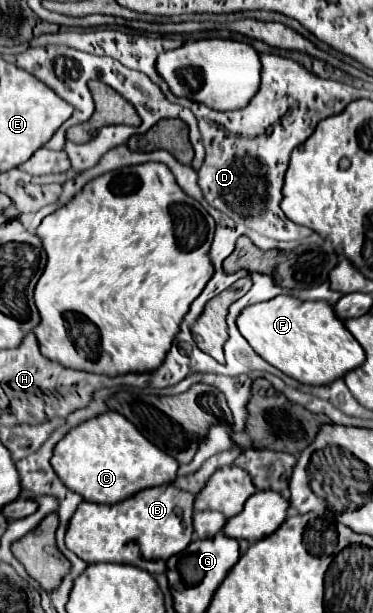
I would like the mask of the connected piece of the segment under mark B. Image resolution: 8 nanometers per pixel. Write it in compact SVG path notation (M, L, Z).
M174 485L144 489L134 497L116 505L98 505L82 501L74 513L66 547L86 563L126 563L136 565L152 575L166 571L166 561L182 553L192 541L194 493Z

